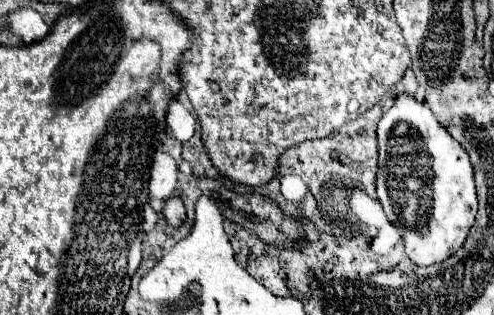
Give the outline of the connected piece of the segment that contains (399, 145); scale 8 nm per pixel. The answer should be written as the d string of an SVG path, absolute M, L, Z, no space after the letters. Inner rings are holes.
M400 94L378 122L378 182L376 194L388 220L410 234L406 254L418 266L444 262L466 240L476 216L472 164L464 148L450 138L426 102ZM440 236L440 260L434 258L434 238Z

